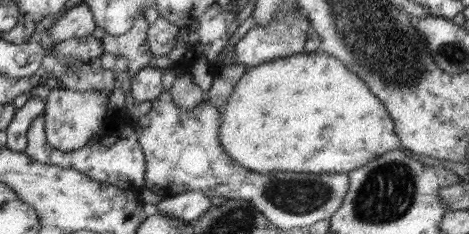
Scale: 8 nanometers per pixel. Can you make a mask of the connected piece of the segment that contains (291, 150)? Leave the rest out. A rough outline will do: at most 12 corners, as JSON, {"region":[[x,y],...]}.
{"region":[[341,60],[249,67],[218,139],[260,174],[405,150]]}

